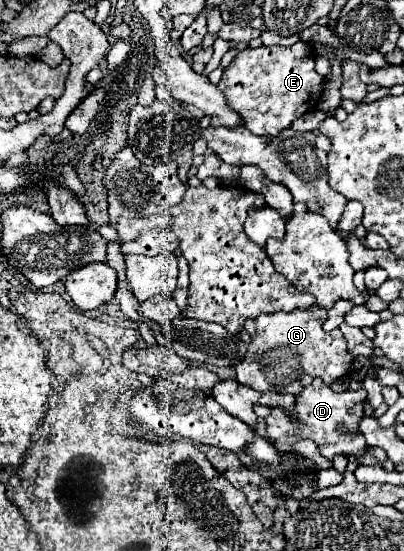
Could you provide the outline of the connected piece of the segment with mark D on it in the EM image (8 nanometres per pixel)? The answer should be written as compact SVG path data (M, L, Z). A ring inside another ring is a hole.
M315 378L299 396L295 404L297 420L291 420L281 408L273 408L271 416L265 418L267 422L267 438L273 442L297 442L299 438L311 438L319 444L319 450L325 458L333 460L335 456L353 456L357 458L367 450L363 434L355 434L359 420L363 418L363 402L367 400L367 390L357 392L333 392L329 386L323 384L321 378ZM339 426L345 426L345 432L339 432Z

